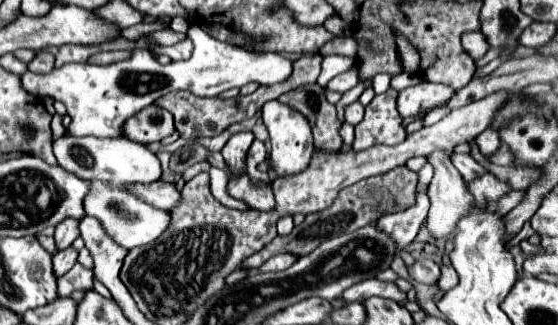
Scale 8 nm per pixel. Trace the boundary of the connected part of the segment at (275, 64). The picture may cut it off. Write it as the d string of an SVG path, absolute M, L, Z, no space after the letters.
M200 26L194 30L194 54L190 60L170 62L162 66L148 48L132 50L130 58L106 66L80 66L66 64L50 74L22 74L22 84L36 96L54 96L54 100L64 102L72 124L66 128L74 136L124 136L124 124L128 118L150 106L156 98L174 92L188 90L196 96L212 98L230 88L242 88L248 82L258 84L278 84L292 74L292 62L276 52L250 54L228 42L220 42L204 32Z

